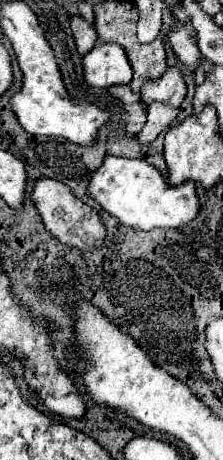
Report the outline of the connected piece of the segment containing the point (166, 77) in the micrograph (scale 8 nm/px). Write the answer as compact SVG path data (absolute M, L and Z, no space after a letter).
M171 67L163 73L163 77L159 81L147 83L141 87L141 101L145 105L161 101L161 103L167 103L171 107L179 107L185 93L187 93L187 87L181 79L181 69Z

